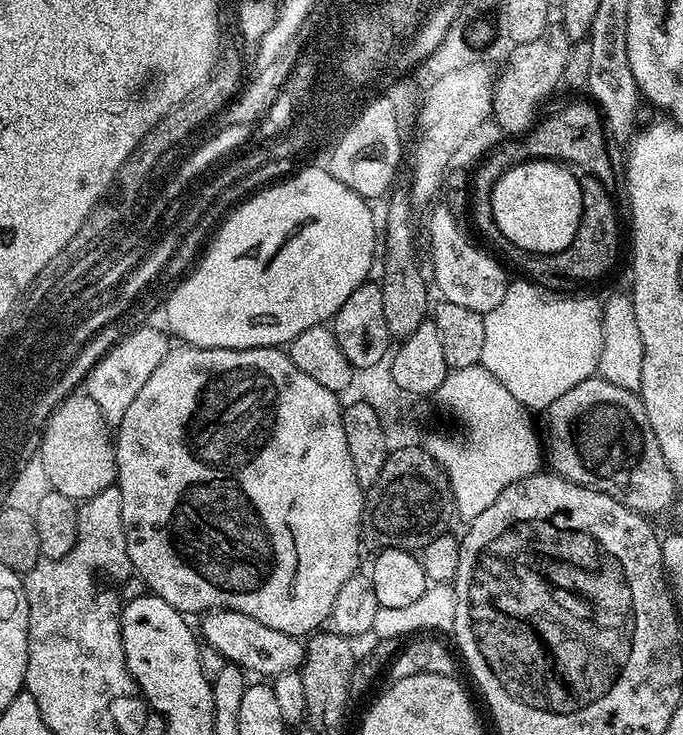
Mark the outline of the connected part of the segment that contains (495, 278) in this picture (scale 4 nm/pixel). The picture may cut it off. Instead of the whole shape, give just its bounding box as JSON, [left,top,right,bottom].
[428,209,510,315]

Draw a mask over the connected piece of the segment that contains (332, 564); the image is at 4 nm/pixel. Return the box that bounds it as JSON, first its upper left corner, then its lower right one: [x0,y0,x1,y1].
[114,347,365,638]

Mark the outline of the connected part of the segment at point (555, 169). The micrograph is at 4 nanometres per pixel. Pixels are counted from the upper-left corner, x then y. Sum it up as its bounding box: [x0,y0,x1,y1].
[492,158,582,254]

